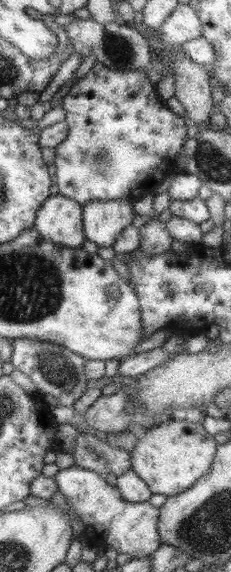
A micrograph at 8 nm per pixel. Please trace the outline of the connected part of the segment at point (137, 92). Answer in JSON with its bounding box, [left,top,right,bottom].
[53,62,187,206]

